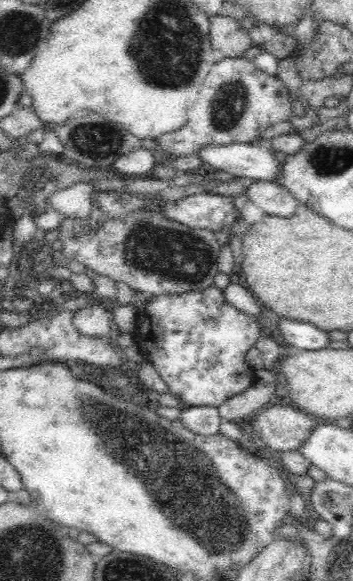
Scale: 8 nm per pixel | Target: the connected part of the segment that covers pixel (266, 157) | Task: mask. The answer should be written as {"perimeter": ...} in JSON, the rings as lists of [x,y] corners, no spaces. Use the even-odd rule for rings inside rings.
{"perimeter":[[[238,143],[205,146],[200,149],[205,168],[222,169],[236,178],[275,182],[282,176],[282,164],[275,160],[268,145]]]}

